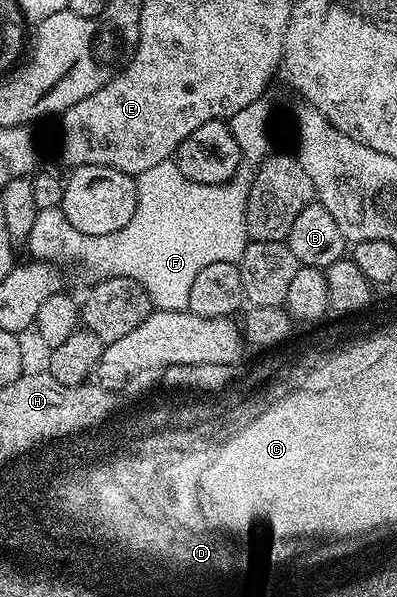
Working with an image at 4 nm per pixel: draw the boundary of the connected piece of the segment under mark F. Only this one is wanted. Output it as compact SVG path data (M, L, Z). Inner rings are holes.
M269 98L254 101L253 104L240 109L232 115L229 127L235 135L241 149L241 164L235 177L230 182L218 185L206 185L202 182L190 181L183 176L174 161L154 165L154 169L146 169L146 173L135 176L138 205L134 209L134 217L118 229L118 233L105 235L87 235L78 233L70 221L60 212L59 207L39 210L37 219L26 240L26 247L32 250L31 258L36 261L60 261L69 259L72 263L89 263L96 267L97 280L110 277L130 277L146 289L153 308L157 311L187 311L190 301L190 289L198 273L206 269L206 265L214 265L214 261L237 262L244 246L250 241L246 229L246 201L252 184L253 172L251 167L259 166L271 154L270 148L270 121L272 119L272 105Z

